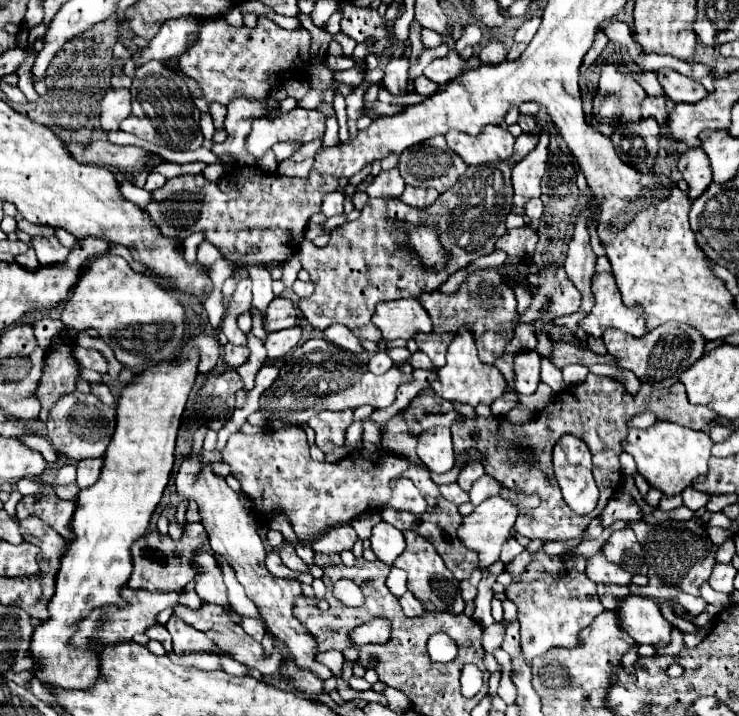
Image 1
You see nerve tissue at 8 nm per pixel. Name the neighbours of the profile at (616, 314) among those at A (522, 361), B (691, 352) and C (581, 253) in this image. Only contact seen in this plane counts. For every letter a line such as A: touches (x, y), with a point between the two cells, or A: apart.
A: apart
B: touches (623, 331)
C: touches (591, 291)

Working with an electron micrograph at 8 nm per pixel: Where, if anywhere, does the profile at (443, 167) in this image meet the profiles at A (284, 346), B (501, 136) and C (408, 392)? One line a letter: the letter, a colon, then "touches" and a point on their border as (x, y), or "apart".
A: apart
B: touches (459, 155)
C: apart

